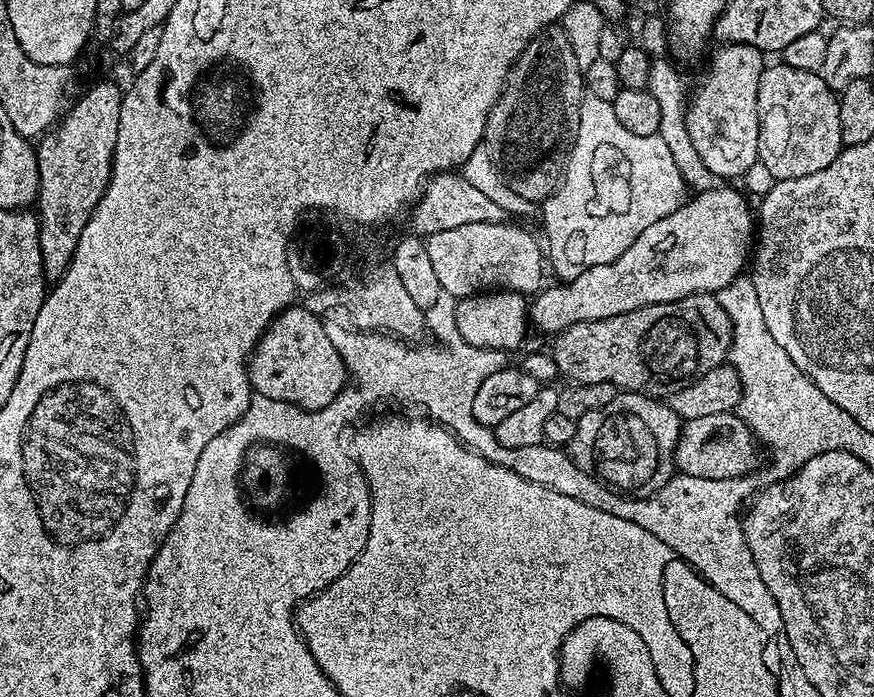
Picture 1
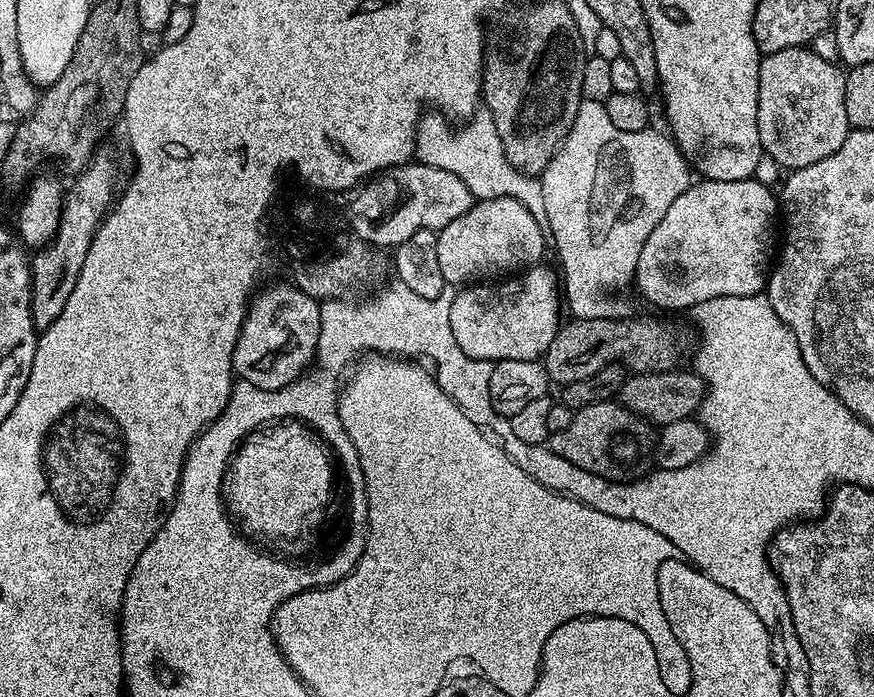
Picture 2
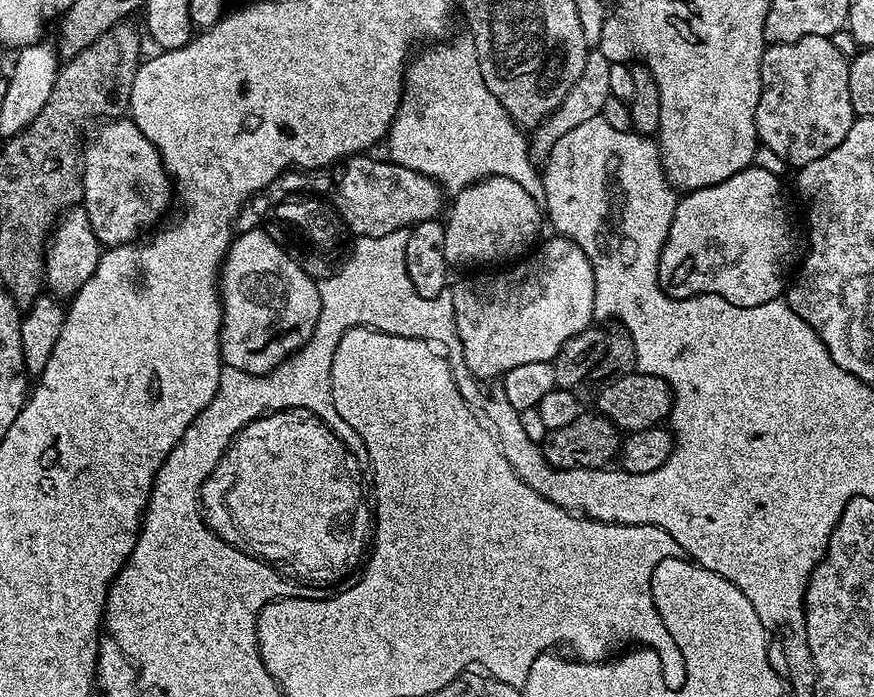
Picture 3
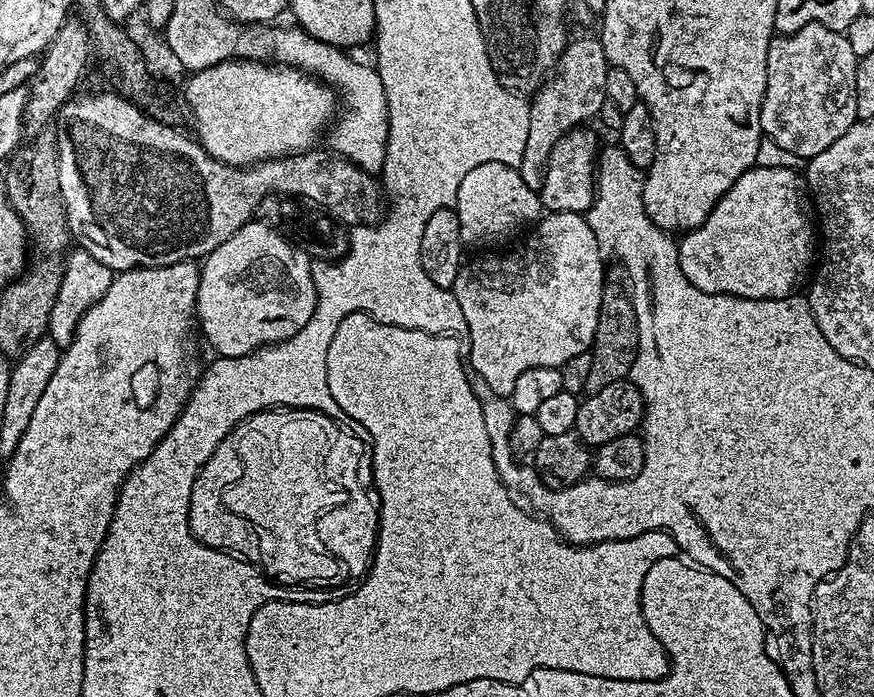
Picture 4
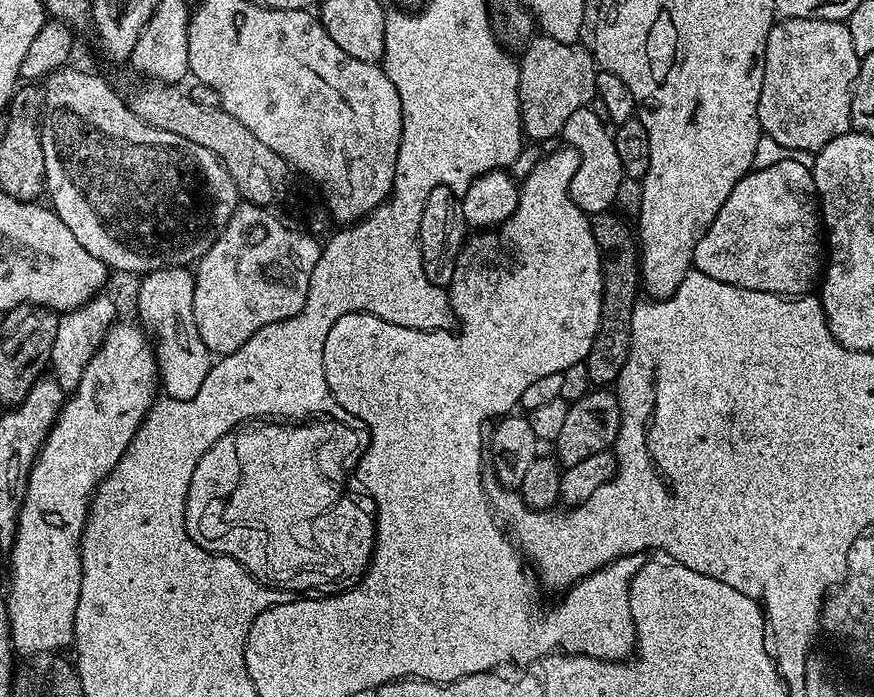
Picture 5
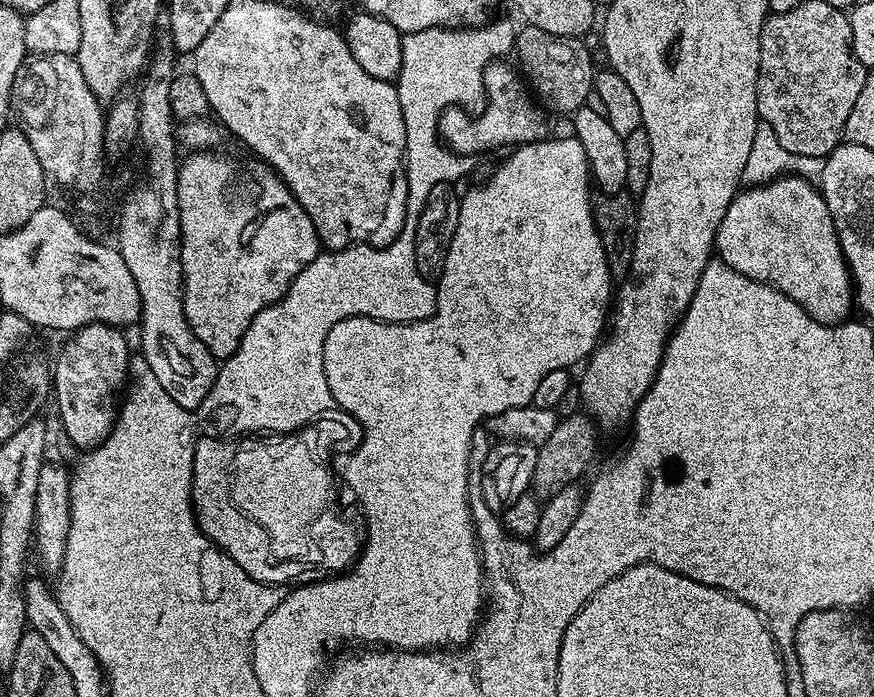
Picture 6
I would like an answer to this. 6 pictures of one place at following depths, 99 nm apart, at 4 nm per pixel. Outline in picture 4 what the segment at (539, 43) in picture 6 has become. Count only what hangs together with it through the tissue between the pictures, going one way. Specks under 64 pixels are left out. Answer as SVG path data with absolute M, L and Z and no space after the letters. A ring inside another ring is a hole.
M597 37L569 41L556 67L557 78L551 77L531 97L528 111L526 145L519 166L520 177L529 188L539 191L552 148L564 134L588 119L595 119L607 100L606 74L610 65L605 48Z

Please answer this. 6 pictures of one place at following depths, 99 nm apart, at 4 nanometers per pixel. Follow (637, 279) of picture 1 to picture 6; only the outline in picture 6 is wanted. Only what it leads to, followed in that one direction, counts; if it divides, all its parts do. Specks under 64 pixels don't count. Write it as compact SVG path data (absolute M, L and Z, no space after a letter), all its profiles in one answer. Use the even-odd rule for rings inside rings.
M800 174L780 176L768 184L748 186L737 192L726 210L726 218L722 218L716 231L714 252L723 264L730 266L738 274L757 280L759 284L770 284L783 296L789 296L819 324L842 324L851 317L848 315L852 308L854 312L852 274L842 254L834 218L826 206L824 195L813 181L811 184L802 177Z

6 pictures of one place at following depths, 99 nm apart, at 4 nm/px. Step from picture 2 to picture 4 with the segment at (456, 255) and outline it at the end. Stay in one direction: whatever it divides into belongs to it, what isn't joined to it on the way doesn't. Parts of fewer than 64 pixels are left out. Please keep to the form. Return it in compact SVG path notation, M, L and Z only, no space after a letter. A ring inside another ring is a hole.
M482 162L482 166L474 166L474 170L462 178L454 211L458 218L460 243L464 246L508 240L519 228L539 221L542 216L539 191L526 186L519 167L511 168L500 162Z

